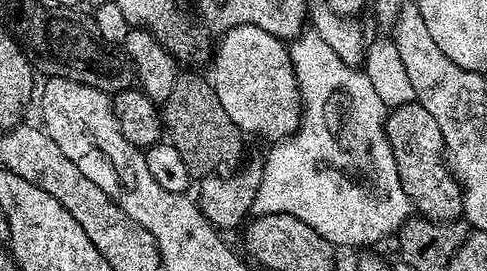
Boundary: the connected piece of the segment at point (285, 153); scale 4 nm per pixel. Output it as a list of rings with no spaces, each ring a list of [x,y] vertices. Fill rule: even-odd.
[[[313,28],[306,29],[297,35],[295,41],[288,47],[290,59],[293,61],[294,74],[298,80],[298,88],[301,90],[301,100],[303,103],[303,113],[301,116],[300,129],[280,141],[274,141],[269,146],[269,155],[263,158],[263,180],[259,182],[259,192],[255,196],[254,211],[258,215],[263,214],[290,214],[303,224],[311,224],[319,236],[323,236],[327,241],[334,244],[340,242],[381,242],[385,237],[396,235],[402,224],[411,217],[411,203],[407,192],[403,192],[403,184],[399,180],[399,172],[395,168],[395,156],[391,152],[391,144],[387,140],[385,131],[385,116],[387,107],[379,100],[378,93],[375,92],[374,85],[368,80],[364,69],[356,66],[348,66],[335,54],[334,49],[322,40]]]

